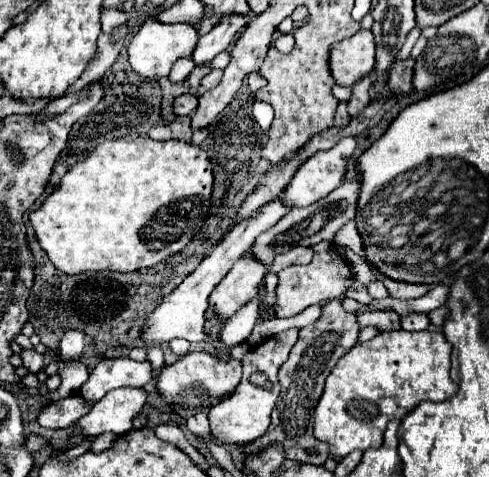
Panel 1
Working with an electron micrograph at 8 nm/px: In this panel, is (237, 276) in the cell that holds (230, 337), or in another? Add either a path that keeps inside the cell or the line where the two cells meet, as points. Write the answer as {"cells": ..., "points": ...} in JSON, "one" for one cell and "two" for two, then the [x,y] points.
{"cells":"two","points":[[221,340],[222,331],[228,319],[232,318],[236,311],[239,311],[248,301],[259,296]]}

